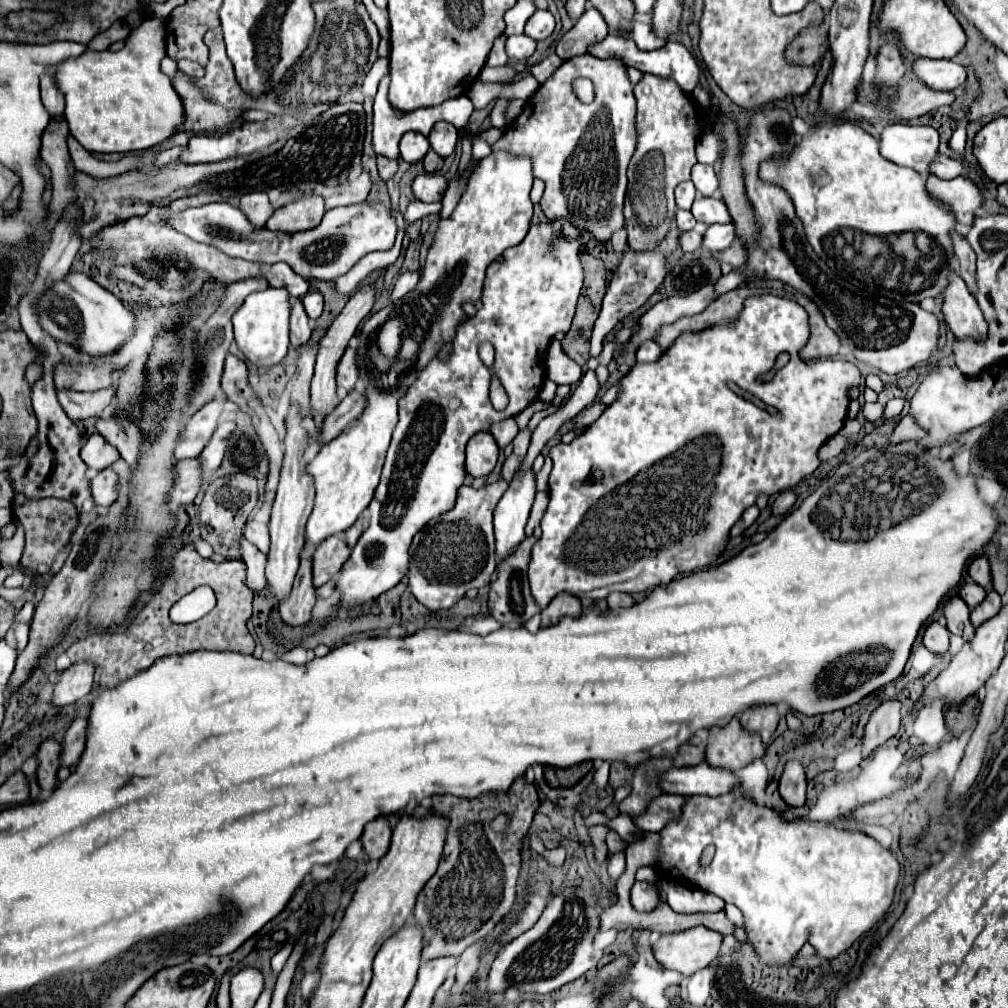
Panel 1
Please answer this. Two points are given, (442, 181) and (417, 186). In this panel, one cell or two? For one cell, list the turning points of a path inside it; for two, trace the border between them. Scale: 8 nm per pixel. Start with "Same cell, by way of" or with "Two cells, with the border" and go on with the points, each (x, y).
Same cell, by way of (420, 182)

